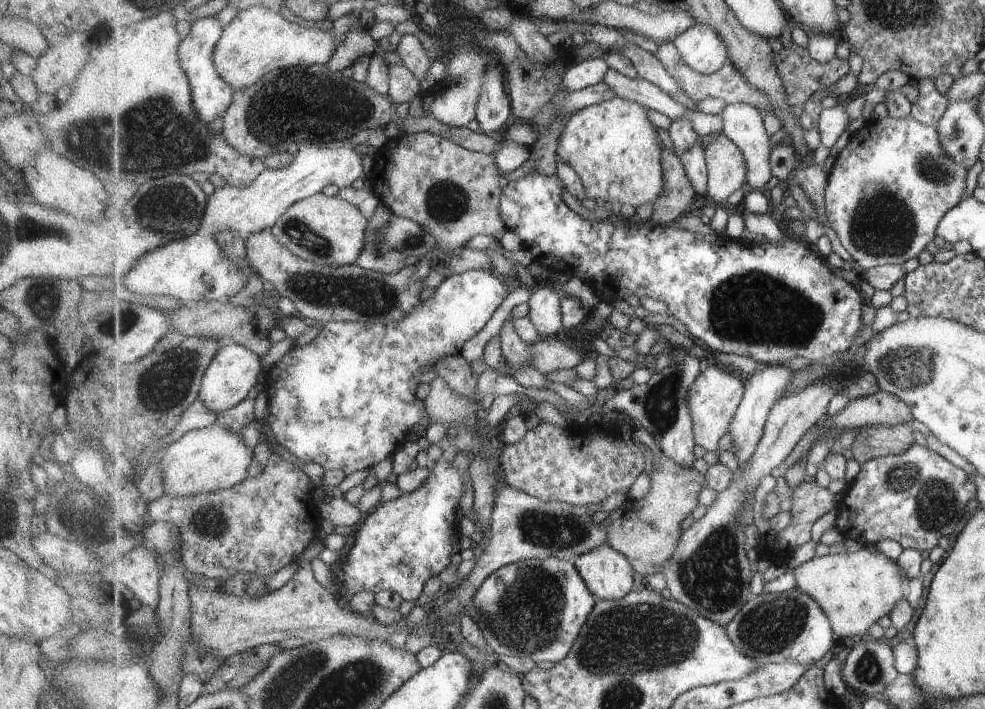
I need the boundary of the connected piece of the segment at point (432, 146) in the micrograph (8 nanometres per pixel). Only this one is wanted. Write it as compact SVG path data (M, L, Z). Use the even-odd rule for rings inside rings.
M425 131L389 140L375 153L369 180L380 204L396 216L419 222L437 238L441 250L461 250L476 236L503 238L508 231L501 216L502 174L493 155L467 150Z

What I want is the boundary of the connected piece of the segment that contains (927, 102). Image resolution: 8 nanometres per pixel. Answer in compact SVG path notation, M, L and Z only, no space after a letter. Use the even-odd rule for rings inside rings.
M933 78L918 82L918 97L912 104L912 117L935 128L947 112L949 100L935 88Z

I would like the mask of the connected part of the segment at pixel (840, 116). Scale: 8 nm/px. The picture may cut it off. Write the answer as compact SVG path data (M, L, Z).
M836 104L834 107L822 109L819 114L818 128L820 140L826 148L837 144L839 136L845 130L853 130L857 126L856 121L847 114L846 106Z

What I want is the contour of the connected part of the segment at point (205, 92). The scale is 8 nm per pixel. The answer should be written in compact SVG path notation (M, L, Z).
M216 16L202 17L191 26L190 32L180 44L181 66L185 69L191 90L193 90L193 112L207 124L210 124L215 117L223 117L229 110L229 106L233 104L235 96L231 84L227 84L227 81L223 80L223 76L215 68L215 60L213 60L213 54L223 35L223 30L223 22Z

